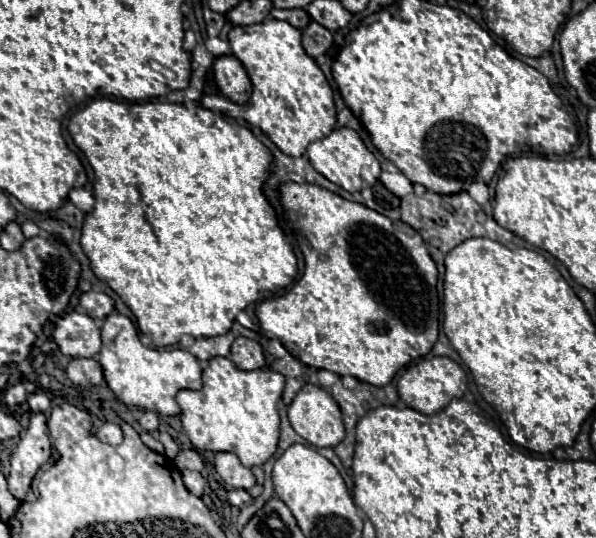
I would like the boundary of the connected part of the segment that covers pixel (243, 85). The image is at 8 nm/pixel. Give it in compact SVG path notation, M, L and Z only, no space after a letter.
M220 55L214 61L214 79L222 95L234 103L246 103L252 93L250 77L234 55Z

